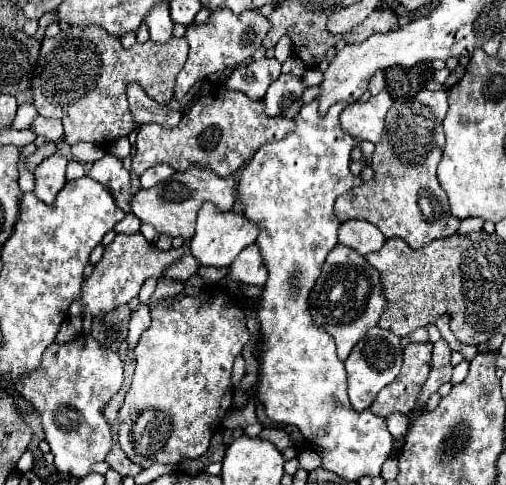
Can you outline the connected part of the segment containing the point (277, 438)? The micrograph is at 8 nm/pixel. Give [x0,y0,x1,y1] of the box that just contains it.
[259,428,291,452]

